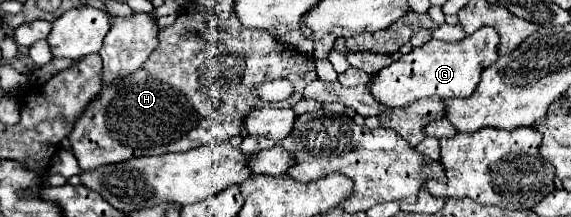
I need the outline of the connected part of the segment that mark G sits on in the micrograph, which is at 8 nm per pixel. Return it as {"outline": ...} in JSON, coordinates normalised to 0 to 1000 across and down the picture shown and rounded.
{"outline":[[[842,124],[828,161],[818,161],[811,189],[779,198],[751,189],[737,217],[727,217],[720,244],[702,253],[681,309],[671,309],[664,346],[650,364],[650,438],[678,493],[706,493],[744,447],[821,447],[839,382],[842,327],[870,281],[874,161],[863,124]]]}

